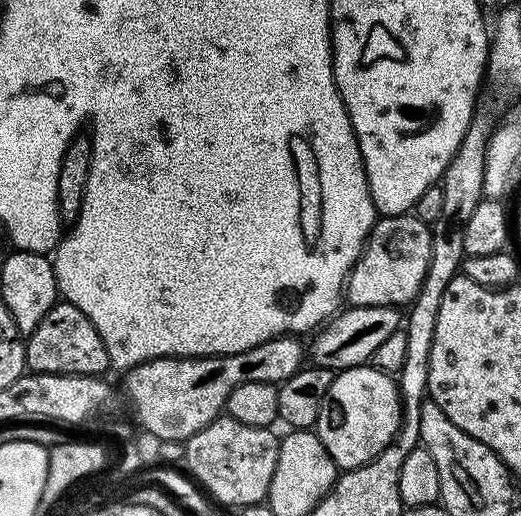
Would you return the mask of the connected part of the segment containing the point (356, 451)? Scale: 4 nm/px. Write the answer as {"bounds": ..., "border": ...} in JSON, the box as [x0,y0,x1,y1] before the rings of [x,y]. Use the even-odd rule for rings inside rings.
{"bounds":[316,365,402,469],"border":[[[373,365],[349,367],[347,371],[337,372],[328,385],[328,393],[324,397],[324,405],[320,405],[320,417],[316,424],[316,434],[328,449],[332,461],[340,469],[359,467],[372,461],[391,443],[402,428],[402,395],[398,391],[395,376],[385,375]]]}

